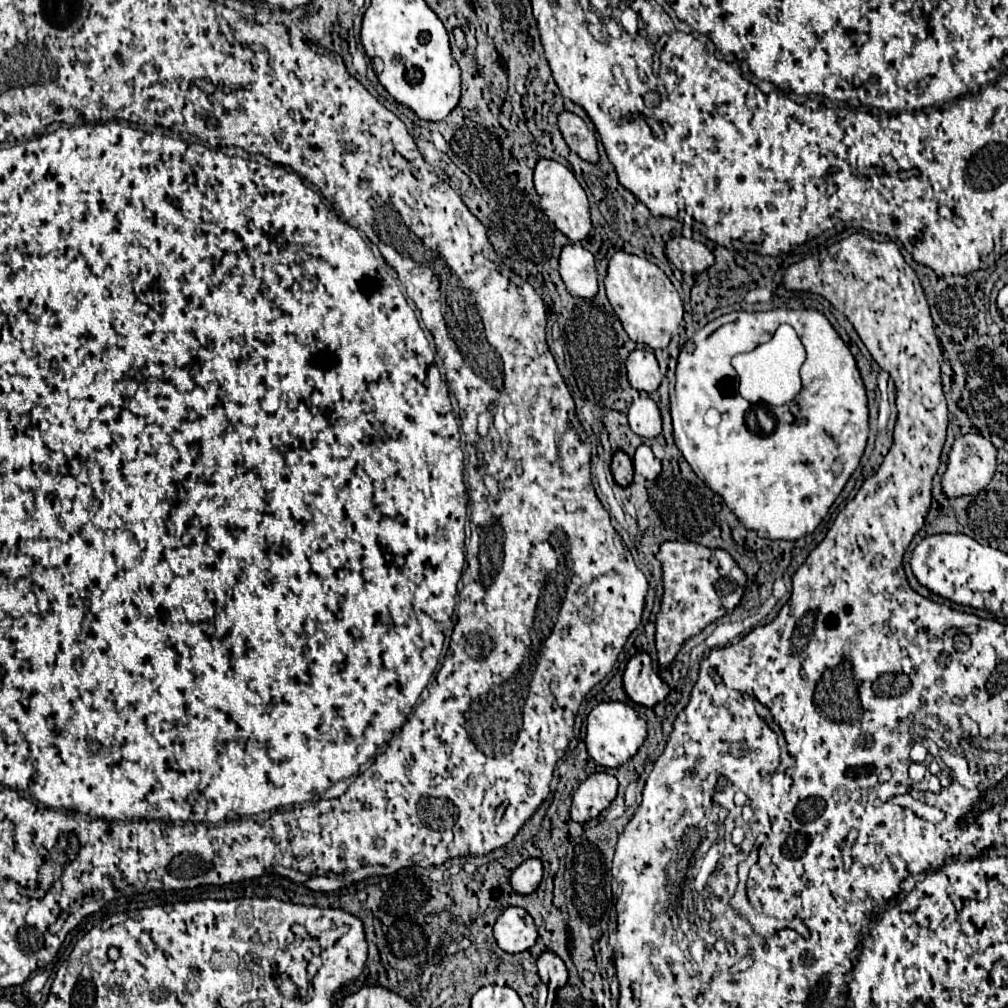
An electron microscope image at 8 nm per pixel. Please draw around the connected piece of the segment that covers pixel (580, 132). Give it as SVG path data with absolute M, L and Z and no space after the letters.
M564 111L558 115L558 127L568 143L568 147L584 161L596 165L598 163L598 143L596 143L596 137L594 133L586 127L586 123L570 113L570 111Z

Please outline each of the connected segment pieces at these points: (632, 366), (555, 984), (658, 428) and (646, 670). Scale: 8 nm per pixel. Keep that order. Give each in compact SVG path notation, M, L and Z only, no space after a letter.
M634 349L626 359L626 369L628 369L628 381L636 391L652 393L658 389L662 381L658 361L654 353L648 349Z
M550 951L538 957L538 975L550 991L558 991L568 983L568 969L564 961Z
M640 393L630 405L628 421L630 429L642 439L654 439L662 433L662 419L658 405L646 393Z
M636 653L624 669L624 691L634 703L654 707L666 699L670 687L652 669L652 659L648 653Z

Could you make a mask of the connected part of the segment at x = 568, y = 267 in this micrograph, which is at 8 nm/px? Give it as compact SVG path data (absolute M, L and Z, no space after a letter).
M578 243L566 245L560 253L560 275L574 297L594 297L598 293L596 265L588 249Z

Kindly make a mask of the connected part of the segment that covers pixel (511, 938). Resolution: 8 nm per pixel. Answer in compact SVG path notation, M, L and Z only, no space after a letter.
M508 907L494 925L494 937L502 951L522 953L536 943L538 931L530 913L522 907Z

